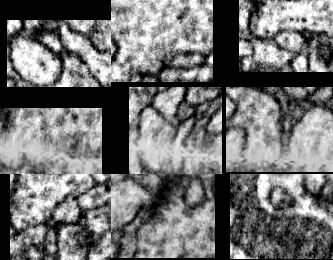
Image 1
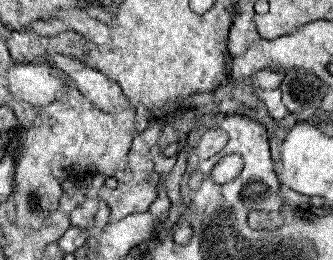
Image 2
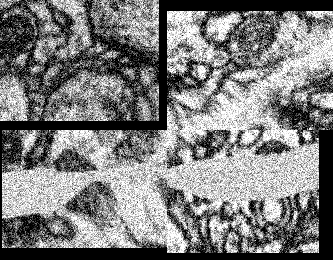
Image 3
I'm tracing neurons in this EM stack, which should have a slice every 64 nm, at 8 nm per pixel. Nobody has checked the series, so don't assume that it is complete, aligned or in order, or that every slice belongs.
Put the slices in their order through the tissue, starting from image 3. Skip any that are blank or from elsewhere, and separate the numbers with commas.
3, 2, 1

